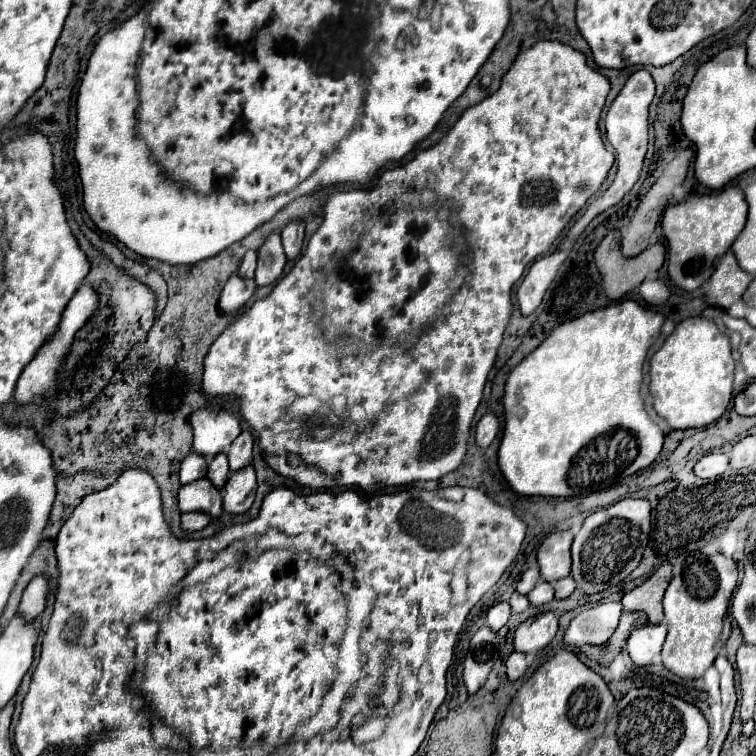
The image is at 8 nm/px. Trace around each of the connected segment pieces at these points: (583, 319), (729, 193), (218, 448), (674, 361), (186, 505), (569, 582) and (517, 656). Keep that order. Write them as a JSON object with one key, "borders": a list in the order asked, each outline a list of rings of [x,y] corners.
{"borders":[[[[622,300],[622,302],[614,302],[610,306],[586,312],[574,320],[568,320],[560,326],[556,326],[550,336],[536,348],[532,350],[508,376],[506,380],[506,392],[504,392],[504,416],[506,416],[506,426],[504,426],[504,434],[502,434],[502,444],[498,450],[498,466],[500,472],[504,474],[506,482],[510,484],[510,488],[516,494],[522,496],[550,496],[550,498],[570,498],[570,496],[580,496],[580,494],[590,494],[590,492],[598,492],[598,490],[606,490],[610,486],[614,486],[616,482],[636,474],[642,468],[648,468],[660,454],[662,450],[662,442],[664,442],[664,434],[662,430],[654,424],[654,420],[648,416],[646,408],[644,408],[644,400],[640,398],[640,386],[642,386],[642,366],[646,360],[646,354],[650,350],[650,346],[658,340],[660,336],[660,328],[664,324],[666,316],[654,310],[648,310],[644,306],[640,306],[634,300]]],[[[728,186],[718,194],[692,194],[680,204],[668,206],[662,216],[664,236],[668,240],[668,274],[670,280],[682,290],[700,288],[712,274],[714,264],[732,246],[742,232],[748,216],[748,204],[744,192],[736,186]]],[[[200,408],[190,416],[190,424],[194,428],[194,452],[202,452],[206,458],[228,450],[242,432],[238,416],[226,408]]],[[[702,316],[682,320],[650,360],[650,394],[654,398],[654,410],[662,418],[666,418],[670,428],[674,430],[704,428],[716,422],[726,412],[726,406],[730,404],[734,368],[736,362],[732,358],[730,338],[722,334],[712,320],[706,320]]],[[[208,478],[194,480],[180,486],[178,492],[180,512],[210,512],[218,518],[222,512],[222,490],[218,490]]],[[[566,576],[558,582],[554,582],[554,590],[556,590],[556,598],[568,598],[576,588],[576,582],[572,576]]],[[[512,652],[510,658],[506,660],[506,672],[510,680],[518,680],[526,672],[526,662],[522,652]]]]}

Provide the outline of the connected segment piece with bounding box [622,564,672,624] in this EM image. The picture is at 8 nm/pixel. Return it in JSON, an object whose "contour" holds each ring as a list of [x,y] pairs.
{"contour":[[[662,564],[660,568],[656,568],[656,572],[644,584],[636,586],[634,590],[630,590],[622,596],[624,610],[644,612],[648,616],[650,624],[662,622],[662,618],[664,618],[662,596],[666,592],[670,578],[672,578],[672,566],[670,564]]]}

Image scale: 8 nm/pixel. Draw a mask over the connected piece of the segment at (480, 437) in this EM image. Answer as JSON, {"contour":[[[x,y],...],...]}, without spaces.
{"contour":[[[488,410],[476,426],[476,444],[488,448],[492,440],[498,436],[498,432],[500,432],[500,420],[492,410]]]}

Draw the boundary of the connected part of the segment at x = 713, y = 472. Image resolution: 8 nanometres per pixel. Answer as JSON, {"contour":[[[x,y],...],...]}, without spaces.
{"contour":[[[706,454],[696,466],[694,472],[700,478],[716,478],[728,468],[728,456],[726,454]]]}

